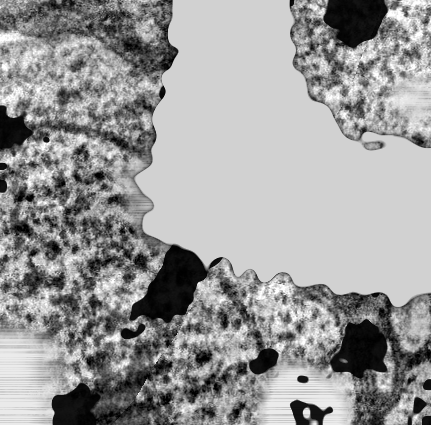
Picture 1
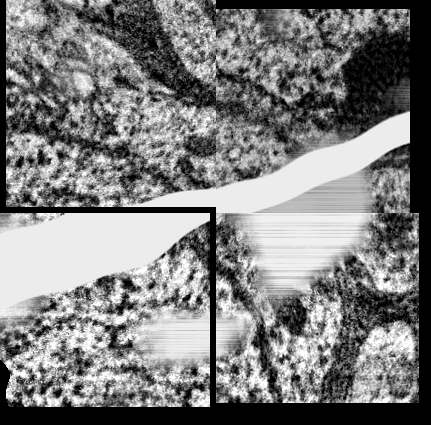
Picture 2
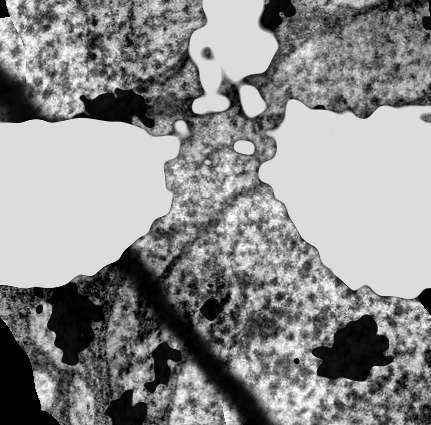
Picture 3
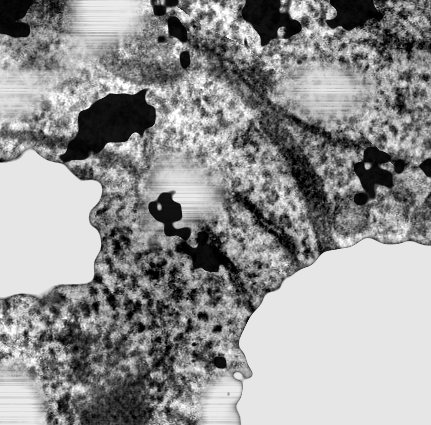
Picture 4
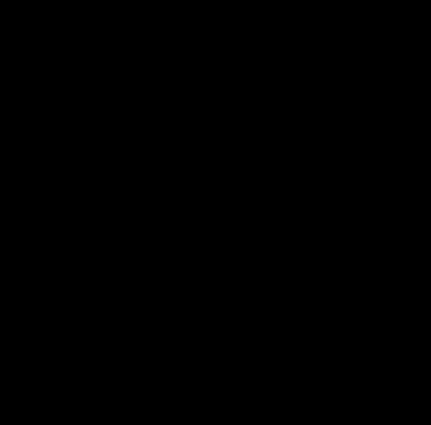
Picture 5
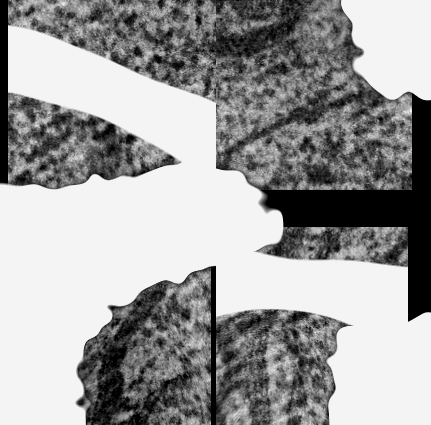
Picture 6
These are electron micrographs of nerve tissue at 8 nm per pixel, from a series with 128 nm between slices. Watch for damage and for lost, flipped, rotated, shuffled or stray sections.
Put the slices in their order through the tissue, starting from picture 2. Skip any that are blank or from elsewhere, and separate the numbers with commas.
2, 3, 6, 4, 1

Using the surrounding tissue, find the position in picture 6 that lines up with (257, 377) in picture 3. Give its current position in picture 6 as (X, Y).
(75, 170)

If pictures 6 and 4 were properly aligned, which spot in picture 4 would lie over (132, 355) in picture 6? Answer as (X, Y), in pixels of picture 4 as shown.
(293, 180)

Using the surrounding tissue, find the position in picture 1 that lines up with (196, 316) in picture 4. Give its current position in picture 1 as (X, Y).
(200, 341)

